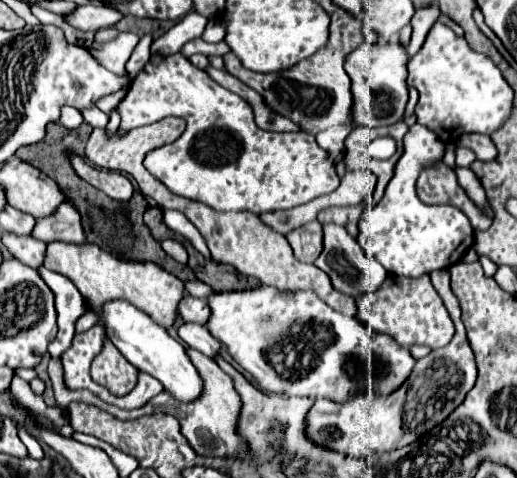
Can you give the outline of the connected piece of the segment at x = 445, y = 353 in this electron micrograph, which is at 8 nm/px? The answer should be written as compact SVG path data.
M440 270L432 272L430 278L456 326L452 344L432 350L426 358L418 360L410 378L390 396L358 394L352 396L350 402L346 404L316 400L306 414L306 428L304 428L306 438L312 440L316 446L340 452L350 458L360 458L365 448L369 448L374 454L382 454L408 446L418 438L422 438L426 432L430 432L434 426L444 422L456 410L456 406L464 402L464 396L474 388L478 370L474 364L474 354L466 340L460 302L450 290L450 274L448 270Z

